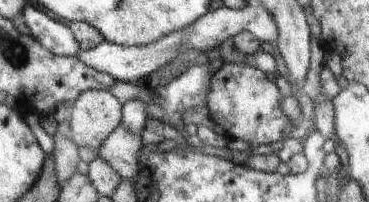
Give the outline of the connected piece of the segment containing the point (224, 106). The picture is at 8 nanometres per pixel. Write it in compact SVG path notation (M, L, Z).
M225 63L211 77L207 104L212 120L220 126L224 135L229 139L244 140L253 148L260 144L272 145L277 143L277 140L285 140L285 136L293 130L293 122L292 126L289 126L288 116L285 116L285 112L281 109L282 98L276 83L269 80L263 71L247 64Z

